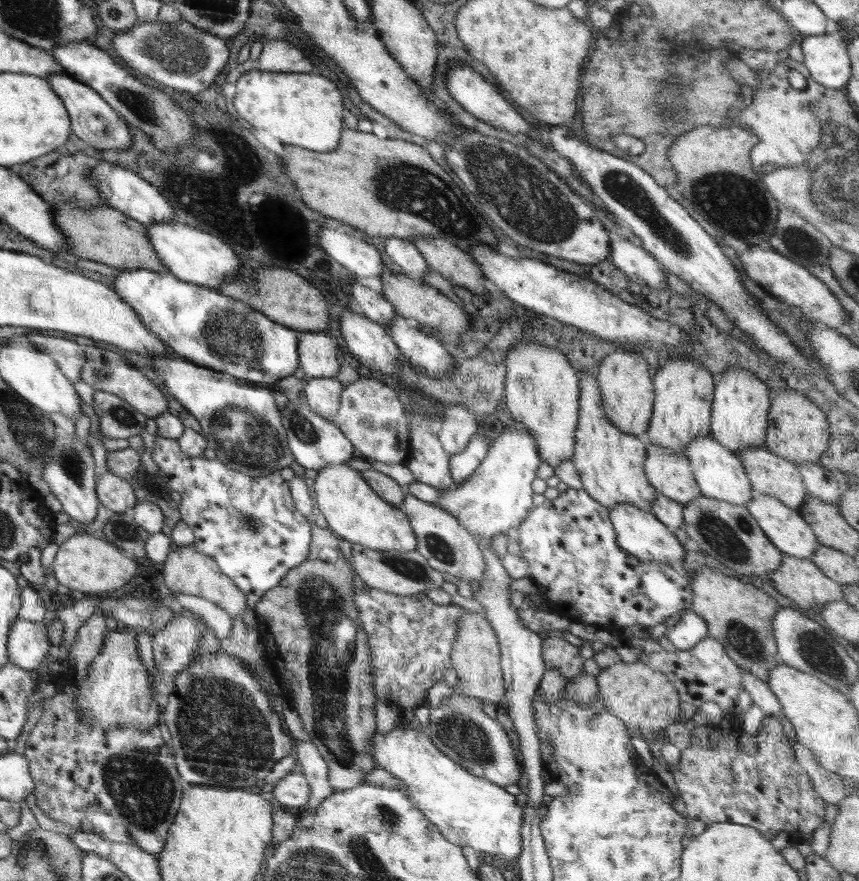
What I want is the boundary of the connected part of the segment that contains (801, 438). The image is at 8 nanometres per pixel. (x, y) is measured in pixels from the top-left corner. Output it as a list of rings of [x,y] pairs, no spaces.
[[[778,390],[769,410],[765,448],[772,454],[798,462],[820,462],[829,446],[829,422],[825,413],[802,392]]]

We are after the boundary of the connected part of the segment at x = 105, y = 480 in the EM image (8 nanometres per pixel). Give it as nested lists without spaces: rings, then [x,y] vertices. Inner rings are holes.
[[[110,471],[102,473],[98,477],[96,490],[100,504],[105,506],[110,513],[134,509],[139,504],[139,499],[131,483]]]

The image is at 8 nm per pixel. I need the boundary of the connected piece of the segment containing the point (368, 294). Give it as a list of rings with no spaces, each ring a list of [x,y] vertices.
[[[358,281],[352,284],[351,294],[351,303],[359,307],[366,318],[383,327],[387,326],[387,322],[391,322],[391,320],[398,315],[394,310],[394,306],[388,302],[386,297],[383,297],[380,293],[369,287],[363,286],[361,283],[358,283]]]

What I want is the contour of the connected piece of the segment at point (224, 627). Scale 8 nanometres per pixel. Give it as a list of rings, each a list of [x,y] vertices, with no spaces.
[[[172,594],[172,596],[175,596],[175,607],[184,608],[204,619],[219,640],[224,640],[232,631],[233,618],[213,602],[192,595]]]

